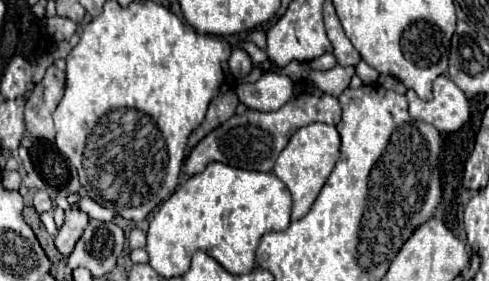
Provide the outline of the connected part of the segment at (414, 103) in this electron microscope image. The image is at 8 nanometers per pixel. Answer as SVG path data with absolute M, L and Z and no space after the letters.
M439 75L435 79L431 101L421 101L413 89L407 89L407 99L409 115L413 119L431 123L443 133L461 129L469 119L469 101L447 75Z

